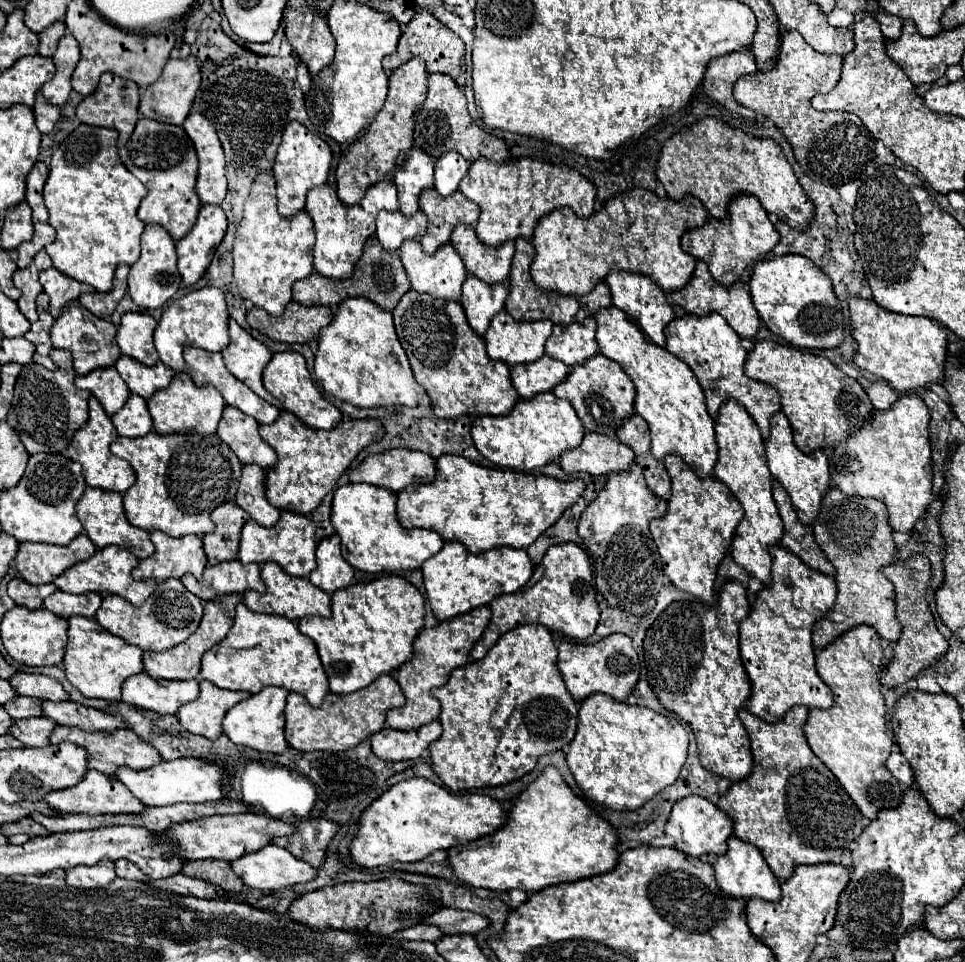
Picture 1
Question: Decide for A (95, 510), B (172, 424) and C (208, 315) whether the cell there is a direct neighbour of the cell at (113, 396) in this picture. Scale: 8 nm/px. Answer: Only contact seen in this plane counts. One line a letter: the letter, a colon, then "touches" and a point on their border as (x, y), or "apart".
A: apart
B: apart
C: apart

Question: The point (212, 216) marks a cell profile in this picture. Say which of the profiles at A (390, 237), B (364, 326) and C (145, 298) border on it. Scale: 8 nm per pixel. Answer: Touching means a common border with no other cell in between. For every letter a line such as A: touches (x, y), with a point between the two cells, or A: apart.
A: apart
B: apart
C: touches (176, 264)

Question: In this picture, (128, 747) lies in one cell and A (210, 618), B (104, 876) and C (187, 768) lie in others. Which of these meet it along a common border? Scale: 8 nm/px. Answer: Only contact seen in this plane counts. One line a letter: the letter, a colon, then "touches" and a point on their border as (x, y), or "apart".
A: apart
B: apart
C: touches (135, 770)

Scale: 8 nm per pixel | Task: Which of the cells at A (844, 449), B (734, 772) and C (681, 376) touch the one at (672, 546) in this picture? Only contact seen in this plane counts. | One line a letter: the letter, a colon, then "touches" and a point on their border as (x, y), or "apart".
A: apart
B: touches (704, 601)
C: touches (687, 464)

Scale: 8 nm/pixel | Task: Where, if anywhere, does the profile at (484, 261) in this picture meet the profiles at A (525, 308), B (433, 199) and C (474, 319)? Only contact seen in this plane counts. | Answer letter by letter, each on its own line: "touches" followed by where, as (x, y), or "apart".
A: touches (511, 261)
B: touches (455, 226)
C: touches (484, 280)

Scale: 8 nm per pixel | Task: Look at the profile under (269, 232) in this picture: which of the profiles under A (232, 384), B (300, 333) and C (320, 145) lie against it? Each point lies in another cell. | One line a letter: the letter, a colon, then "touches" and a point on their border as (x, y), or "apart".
A: apart
B: touches (273, 314)
C: touches (276, 199)

